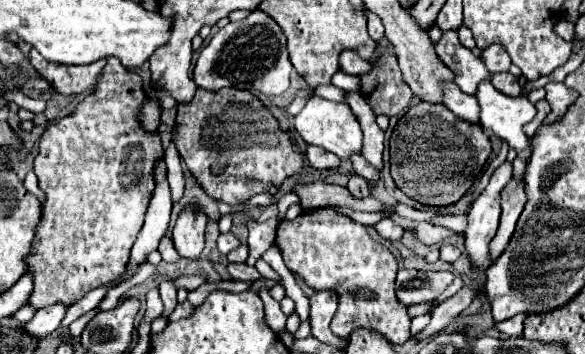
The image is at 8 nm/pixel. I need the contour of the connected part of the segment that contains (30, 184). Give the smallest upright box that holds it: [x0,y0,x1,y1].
[24,171,44,205]

